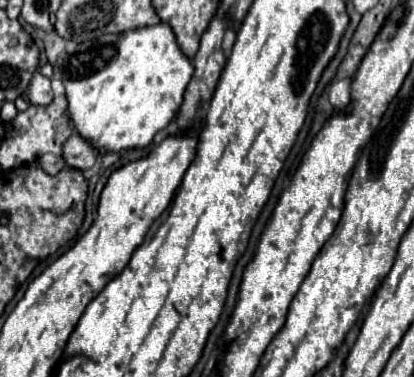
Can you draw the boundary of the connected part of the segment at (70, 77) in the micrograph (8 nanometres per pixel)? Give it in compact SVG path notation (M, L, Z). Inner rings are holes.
M167 23L155 27L143 27L125 31L119 35L103 35L95 41L85 41L75 47L73 53L63 53L57 59L61 81L67 95L67 113L73 129L95 149L103 151L123 151L123 149L143 149L153 137L163 131L183 101L185 87L193 75L191 61L181 53L175 35Z

